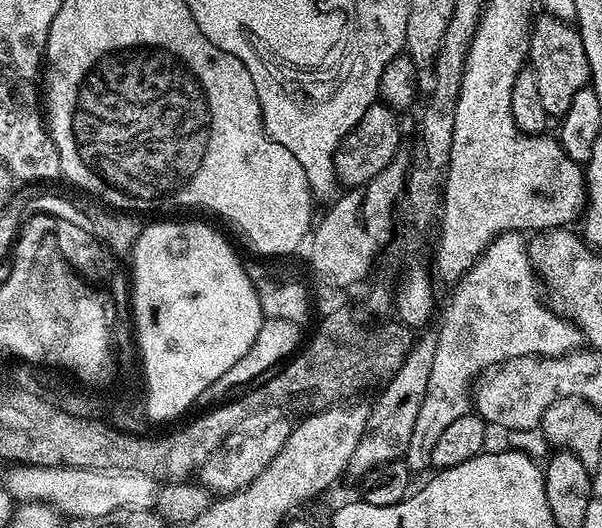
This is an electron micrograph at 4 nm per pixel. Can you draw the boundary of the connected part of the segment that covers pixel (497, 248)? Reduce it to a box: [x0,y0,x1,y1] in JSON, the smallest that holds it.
[406,231,582,470]

